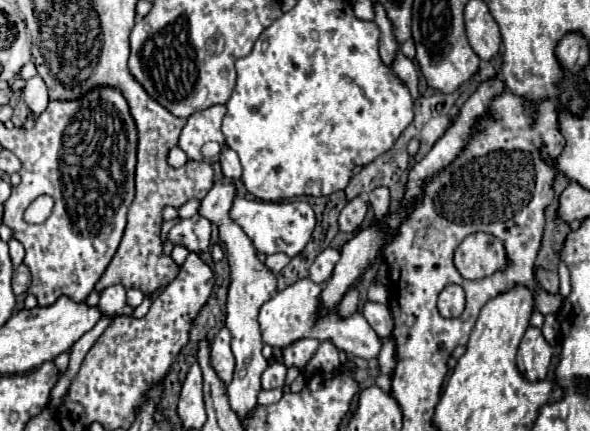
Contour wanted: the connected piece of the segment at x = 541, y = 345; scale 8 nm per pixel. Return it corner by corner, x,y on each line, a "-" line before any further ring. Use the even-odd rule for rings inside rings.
529,327
521,339
519,351
517,351
517,367
521,375
529,381
545,379
551,357
557,353
557,347
547,343
541,329

